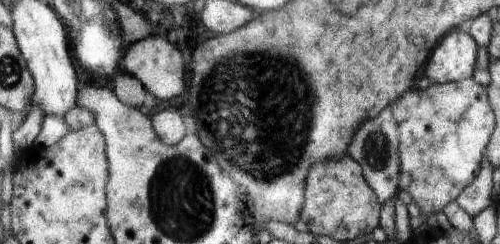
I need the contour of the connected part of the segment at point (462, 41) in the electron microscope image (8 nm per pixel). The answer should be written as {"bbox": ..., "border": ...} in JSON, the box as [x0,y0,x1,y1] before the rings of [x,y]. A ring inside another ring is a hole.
{"bbox":[424,30,479,84],"border":[[[452,30],[425,65],[424,75],[432,84],[457,82],[474,76],[479,45],[468,33]]]}

